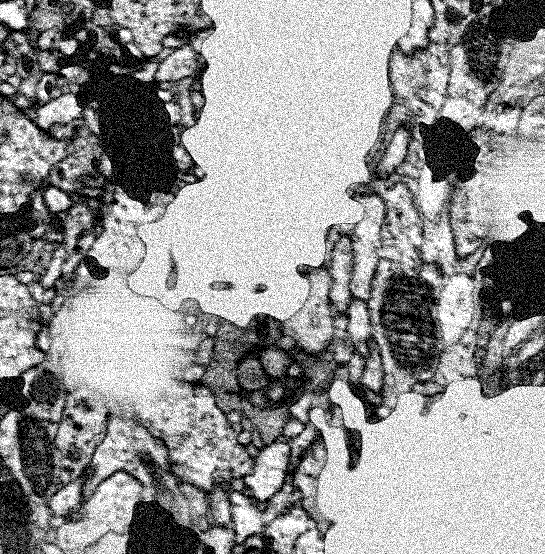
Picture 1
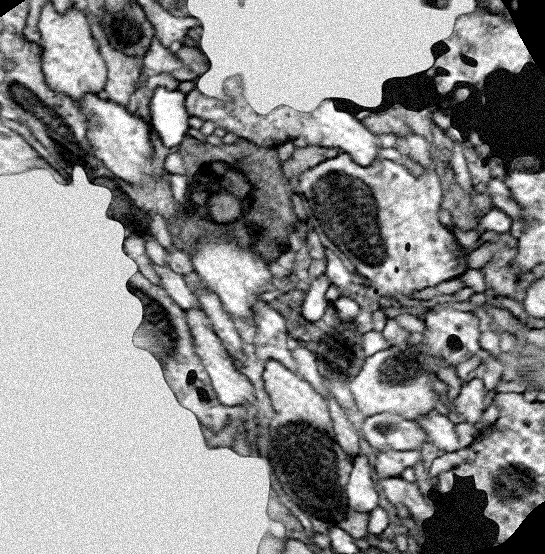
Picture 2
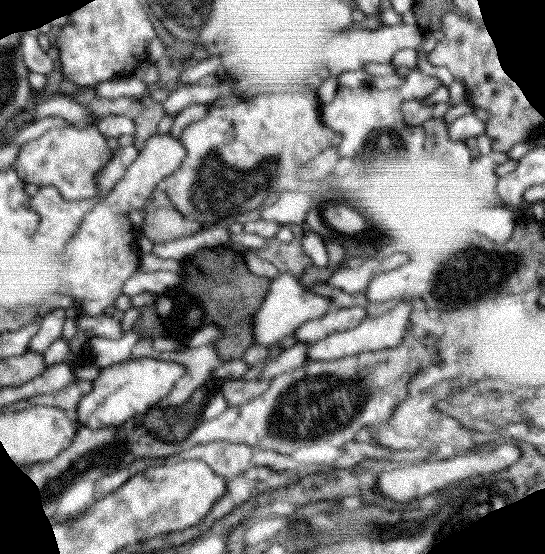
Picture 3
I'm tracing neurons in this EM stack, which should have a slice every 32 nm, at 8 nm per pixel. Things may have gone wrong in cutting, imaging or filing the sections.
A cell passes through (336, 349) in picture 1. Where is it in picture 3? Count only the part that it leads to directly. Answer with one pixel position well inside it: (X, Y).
(256, 355)

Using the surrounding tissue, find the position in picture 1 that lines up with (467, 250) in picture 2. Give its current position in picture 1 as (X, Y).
(96, 191)

